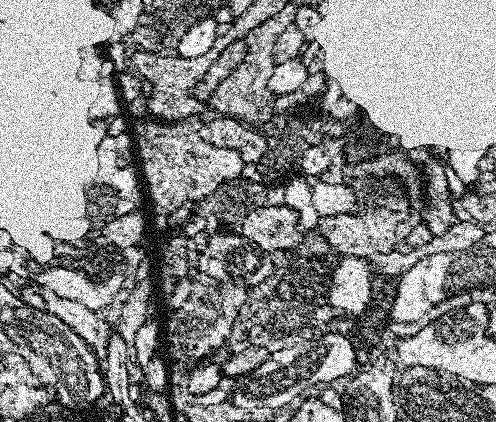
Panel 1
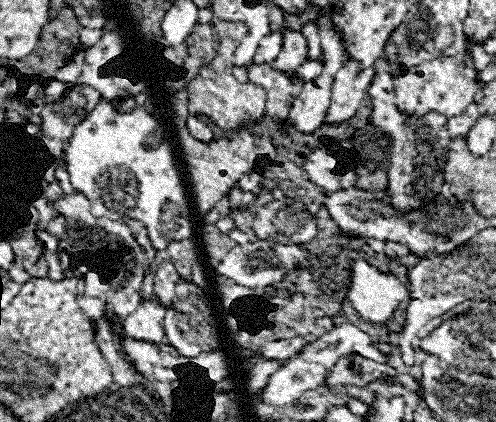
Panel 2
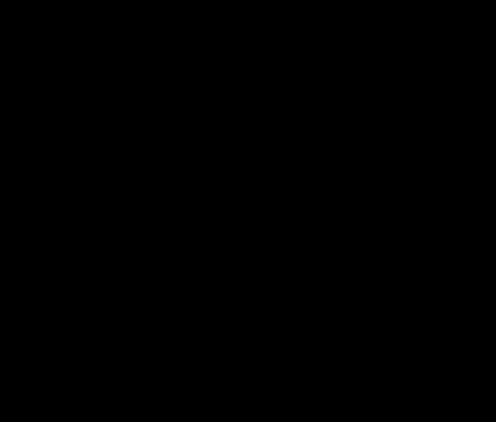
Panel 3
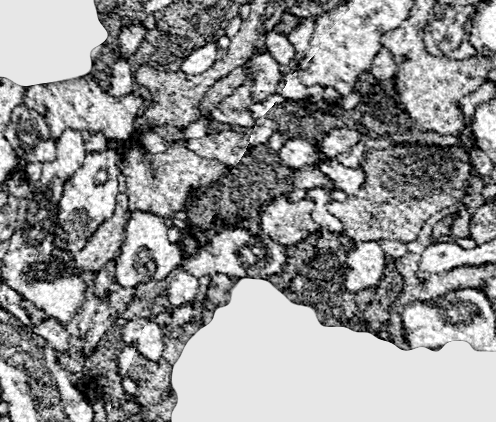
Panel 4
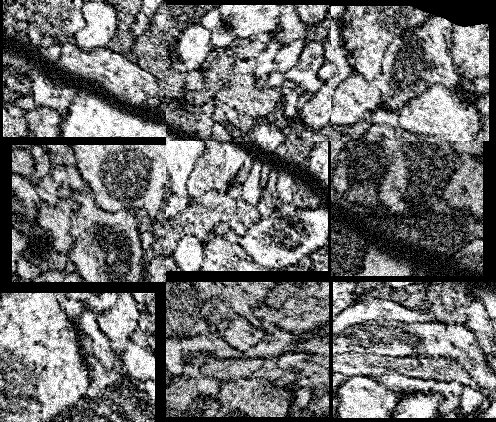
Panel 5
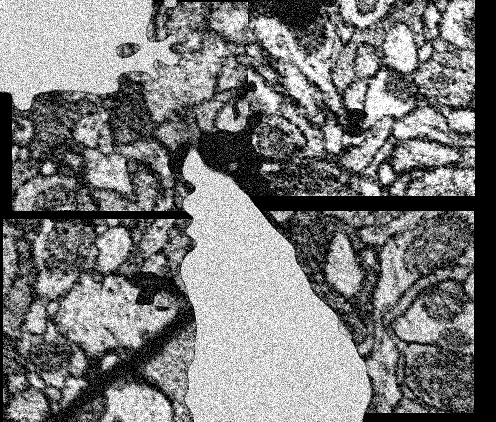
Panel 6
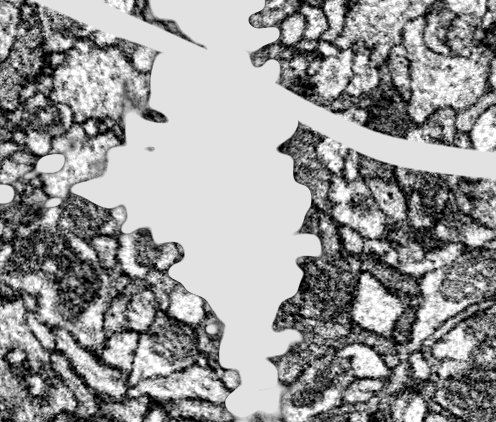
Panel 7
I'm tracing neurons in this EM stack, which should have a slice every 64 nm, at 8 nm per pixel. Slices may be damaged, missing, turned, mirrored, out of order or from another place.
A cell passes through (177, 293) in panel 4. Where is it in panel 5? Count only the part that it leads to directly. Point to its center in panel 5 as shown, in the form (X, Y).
(189, 253)

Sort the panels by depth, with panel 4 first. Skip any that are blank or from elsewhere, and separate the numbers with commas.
4, 1, 6, 7, 2, 5

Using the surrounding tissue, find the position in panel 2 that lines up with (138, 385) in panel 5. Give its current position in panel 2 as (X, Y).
(162, 381)

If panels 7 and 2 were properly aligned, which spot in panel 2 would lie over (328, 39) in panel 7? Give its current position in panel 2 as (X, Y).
(303, 66)

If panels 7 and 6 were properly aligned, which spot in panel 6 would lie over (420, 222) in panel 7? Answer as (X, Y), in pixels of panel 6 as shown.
(180, 193)

